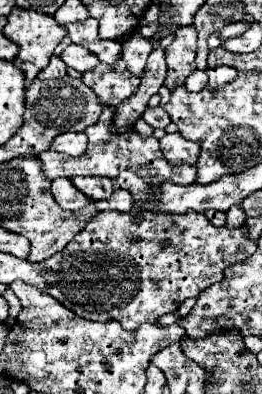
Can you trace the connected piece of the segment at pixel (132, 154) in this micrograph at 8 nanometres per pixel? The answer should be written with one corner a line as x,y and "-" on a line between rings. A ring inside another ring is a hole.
104,106
99,117
99,122
89,126
85,134
89,136
89,146
83,156
73,158
63,152
51,152
47,150
45,154
39,154
39,160
43,162
45,176
49,180
55,178
73,178
73,176
107,176
107,178
117,178
121,170
133,170
135,174
141,174
141,178
151,184
163,184
167,180
173,180
177,184
193,184
197,180
197,168
193,164
181,164
179,168
171,162
165,160
165,156
159,150
159,140
155,136
139,136
135,130
129,130
129,134
116,135
111,133
110,125
113,120
114,108

